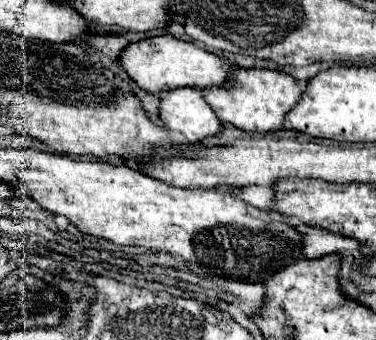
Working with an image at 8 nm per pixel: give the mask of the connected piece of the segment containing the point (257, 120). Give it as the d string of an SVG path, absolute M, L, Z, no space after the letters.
M234 69L228 75L228 81L218 87L206 87L206 103L212 107L216 117L226 125L242 129L246 133L268 133L282 129L284 115L298 103L302 91L296 87L294 77L284 71L270 69Z

